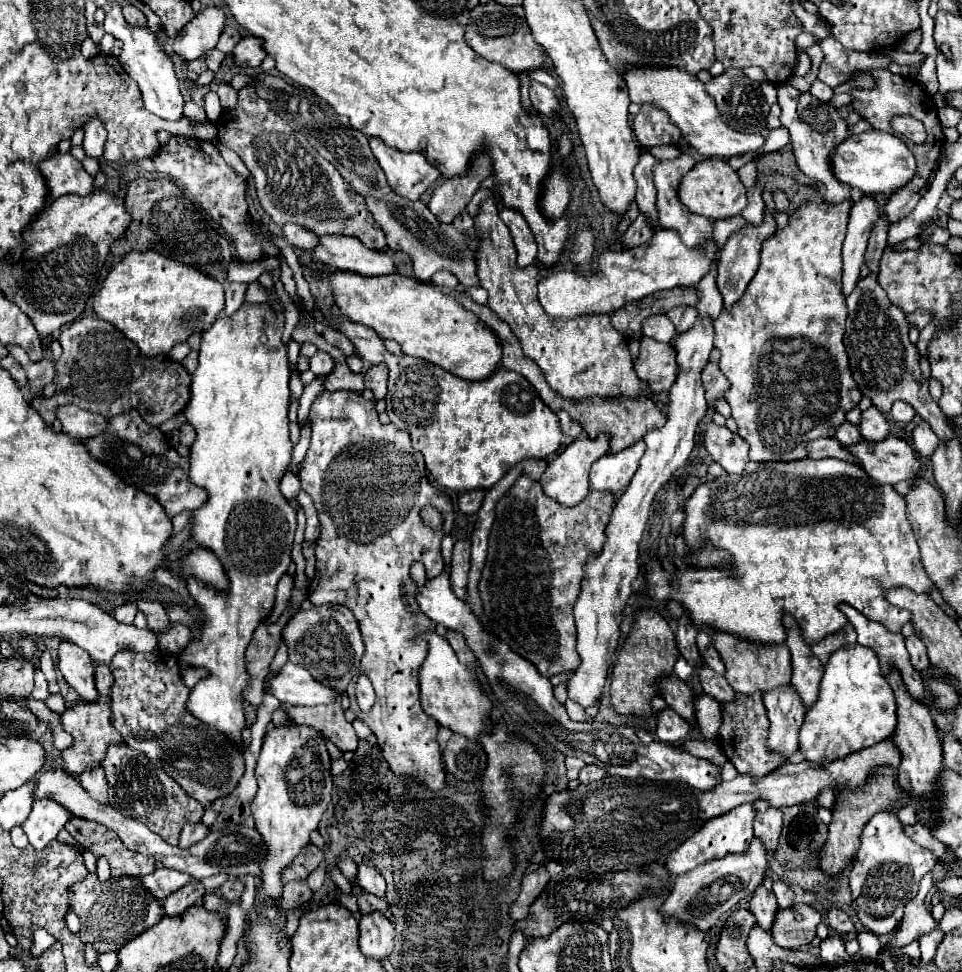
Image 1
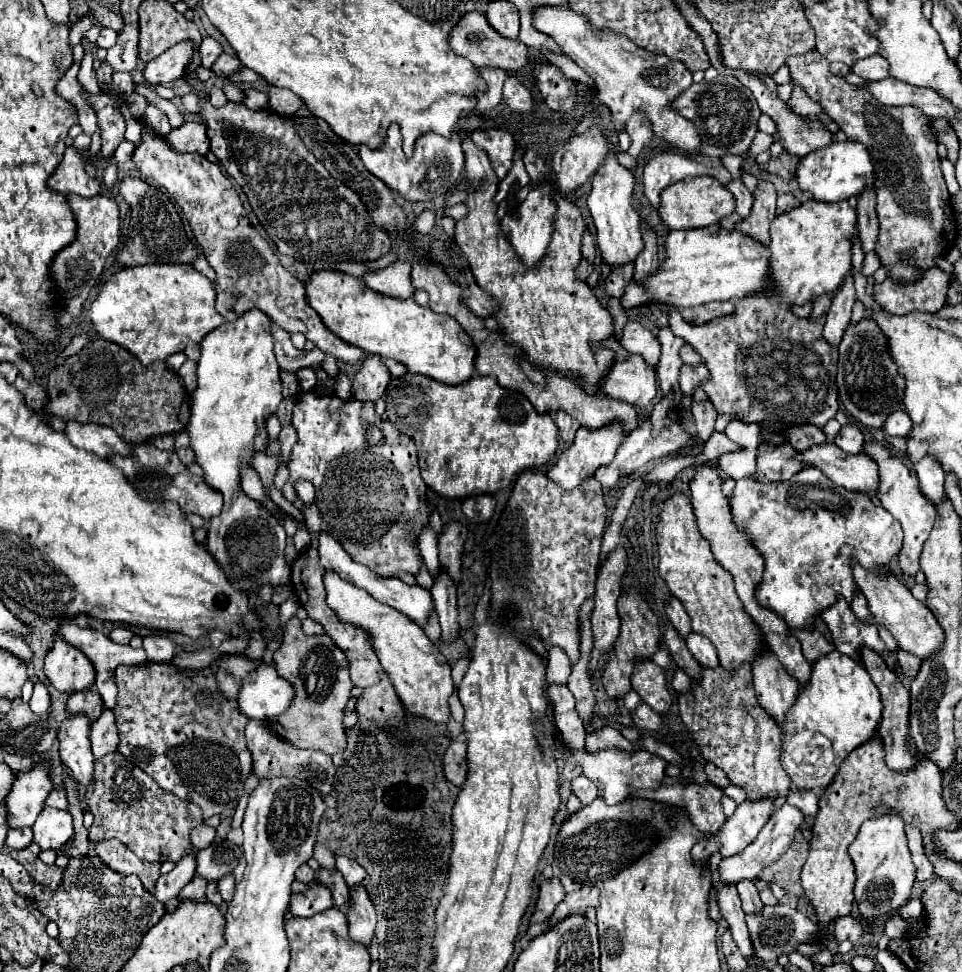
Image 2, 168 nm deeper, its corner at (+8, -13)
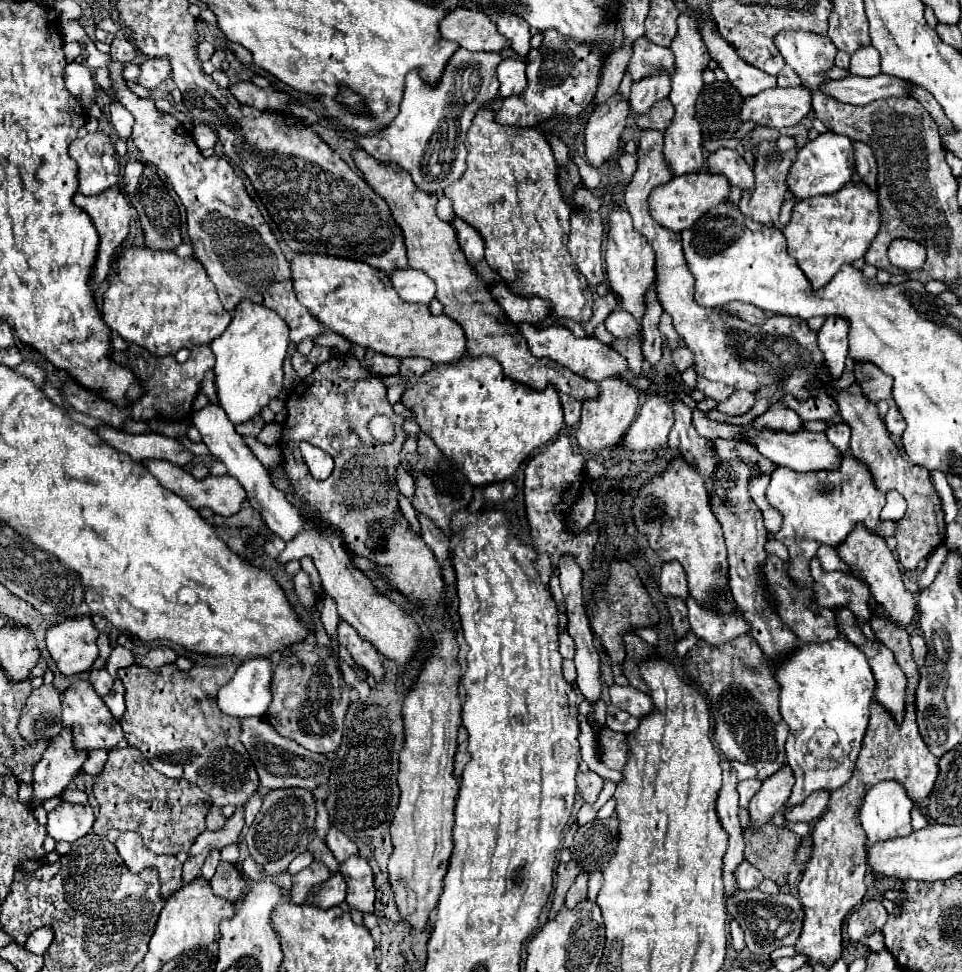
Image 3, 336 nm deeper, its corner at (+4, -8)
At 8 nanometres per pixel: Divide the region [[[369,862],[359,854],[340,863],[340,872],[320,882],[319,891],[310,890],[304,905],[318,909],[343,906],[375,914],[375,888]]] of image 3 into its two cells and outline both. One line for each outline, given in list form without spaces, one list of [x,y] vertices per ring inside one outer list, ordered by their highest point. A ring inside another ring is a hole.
[[[359,854],[354,855],[340,863],[340,873],[347,885],[345,907],[375,914],[376,887],[369,862]]]
[[[340,872],[331,874],[325,881],[320,882],[319,891],[310,890],[304,905],[312,905],[318,909],[343,906],[346,902],[347,885]]]

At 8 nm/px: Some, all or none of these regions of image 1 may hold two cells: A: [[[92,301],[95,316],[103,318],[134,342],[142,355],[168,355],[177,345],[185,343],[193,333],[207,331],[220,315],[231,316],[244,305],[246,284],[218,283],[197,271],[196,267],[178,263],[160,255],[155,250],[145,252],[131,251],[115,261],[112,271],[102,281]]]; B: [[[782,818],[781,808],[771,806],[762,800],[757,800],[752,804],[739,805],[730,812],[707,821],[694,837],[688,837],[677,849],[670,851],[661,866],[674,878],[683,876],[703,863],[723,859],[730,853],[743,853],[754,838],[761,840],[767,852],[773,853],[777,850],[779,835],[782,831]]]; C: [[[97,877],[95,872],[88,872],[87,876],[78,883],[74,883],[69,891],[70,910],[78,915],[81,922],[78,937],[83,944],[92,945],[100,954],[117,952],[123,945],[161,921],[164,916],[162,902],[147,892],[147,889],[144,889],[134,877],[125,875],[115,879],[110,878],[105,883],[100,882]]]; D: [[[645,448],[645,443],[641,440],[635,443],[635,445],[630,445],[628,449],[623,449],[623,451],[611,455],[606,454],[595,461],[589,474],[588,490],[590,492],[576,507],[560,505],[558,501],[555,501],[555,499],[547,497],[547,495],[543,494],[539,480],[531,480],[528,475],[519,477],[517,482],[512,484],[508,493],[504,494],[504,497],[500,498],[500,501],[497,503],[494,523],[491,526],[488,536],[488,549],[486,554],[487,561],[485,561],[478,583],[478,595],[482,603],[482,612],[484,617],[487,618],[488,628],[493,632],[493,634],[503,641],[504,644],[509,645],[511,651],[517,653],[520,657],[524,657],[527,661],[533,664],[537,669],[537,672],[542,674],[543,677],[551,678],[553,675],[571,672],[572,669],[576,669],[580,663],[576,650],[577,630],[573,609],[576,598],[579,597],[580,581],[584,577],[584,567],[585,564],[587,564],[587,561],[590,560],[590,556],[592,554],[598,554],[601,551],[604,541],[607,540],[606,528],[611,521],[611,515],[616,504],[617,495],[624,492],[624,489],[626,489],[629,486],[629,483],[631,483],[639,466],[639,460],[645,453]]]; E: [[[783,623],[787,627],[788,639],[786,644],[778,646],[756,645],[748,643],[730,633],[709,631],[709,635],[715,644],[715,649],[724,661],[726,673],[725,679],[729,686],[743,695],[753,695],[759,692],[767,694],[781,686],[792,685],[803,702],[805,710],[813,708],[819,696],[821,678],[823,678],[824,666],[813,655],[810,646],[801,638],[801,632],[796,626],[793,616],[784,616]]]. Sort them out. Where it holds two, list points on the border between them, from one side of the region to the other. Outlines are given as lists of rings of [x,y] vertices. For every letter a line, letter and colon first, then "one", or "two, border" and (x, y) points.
A: two, border (224, 284), (223, 294), (225, 302), (223, 314)
B: two, border (752, 804), (754, 809), (752, 821), (754, 837)
C: one
D: two, border (590, 492), (595, 490), (608, 491), (616, 496)
E: two, border (786, 644), (790, 652), (790, 684)

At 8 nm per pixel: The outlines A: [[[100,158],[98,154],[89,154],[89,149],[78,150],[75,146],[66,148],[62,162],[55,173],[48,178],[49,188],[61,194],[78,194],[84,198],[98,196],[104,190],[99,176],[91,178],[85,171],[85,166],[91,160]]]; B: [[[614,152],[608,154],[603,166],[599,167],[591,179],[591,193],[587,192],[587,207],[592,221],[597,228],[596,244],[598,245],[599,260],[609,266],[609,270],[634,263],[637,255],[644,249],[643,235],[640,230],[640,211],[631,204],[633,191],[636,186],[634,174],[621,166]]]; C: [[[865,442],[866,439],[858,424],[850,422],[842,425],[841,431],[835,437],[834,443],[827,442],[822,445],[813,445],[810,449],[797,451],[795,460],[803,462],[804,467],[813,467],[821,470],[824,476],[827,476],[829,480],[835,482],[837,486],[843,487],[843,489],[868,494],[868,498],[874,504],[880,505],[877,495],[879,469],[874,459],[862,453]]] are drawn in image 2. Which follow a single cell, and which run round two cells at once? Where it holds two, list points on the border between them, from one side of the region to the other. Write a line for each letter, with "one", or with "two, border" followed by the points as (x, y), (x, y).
A: one
B: one
C: two, border (834, 444), (847, 453), (862, 453)

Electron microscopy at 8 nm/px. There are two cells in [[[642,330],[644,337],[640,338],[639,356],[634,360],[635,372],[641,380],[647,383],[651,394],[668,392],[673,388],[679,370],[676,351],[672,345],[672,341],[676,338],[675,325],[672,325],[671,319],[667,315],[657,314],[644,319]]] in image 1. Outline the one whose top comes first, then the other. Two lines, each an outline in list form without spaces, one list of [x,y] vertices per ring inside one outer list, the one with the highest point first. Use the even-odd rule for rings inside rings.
[[[664,314],[646,317],[643,321],[643,335],[660,342],[672,342],[676,338],[675,325]]]
[[[647,336],[640,340],[639,356],[634,360],[637,376],[647,383],[651,394],[670,391],[679,370],[674,345]]]

